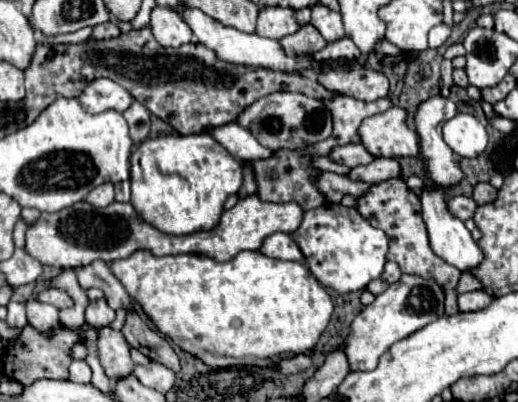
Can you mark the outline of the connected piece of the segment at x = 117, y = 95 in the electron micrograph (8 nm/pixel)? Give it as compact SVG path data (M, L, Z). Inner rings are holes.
M99 78L99 80L93 80L83 90L83 94L79 96L79 102L89 114L101 114L105 110L125 112L133 104L133 96L117 82L109 78Z

